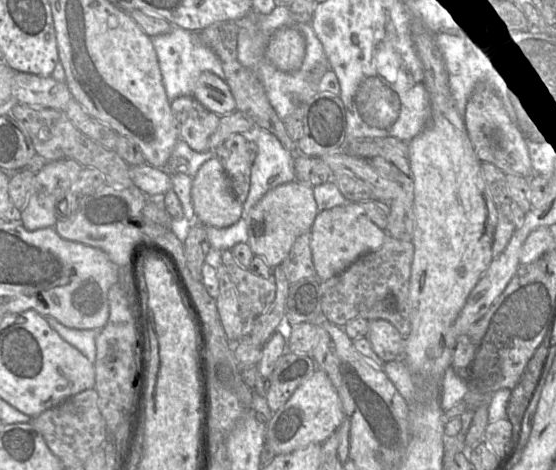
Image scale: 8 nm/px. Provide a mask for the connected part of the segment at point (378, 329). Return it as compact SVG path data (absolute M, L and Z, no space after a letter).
M383 319L370 320L366 337L384 362L394 361L400 356L404 338L390 322Z

